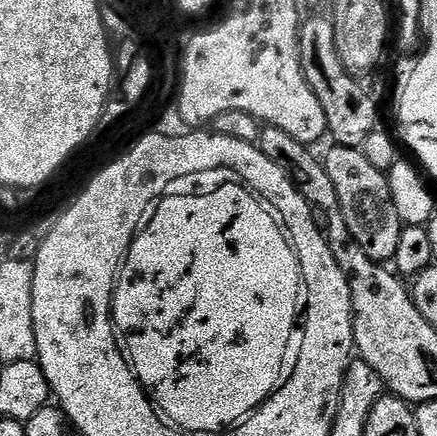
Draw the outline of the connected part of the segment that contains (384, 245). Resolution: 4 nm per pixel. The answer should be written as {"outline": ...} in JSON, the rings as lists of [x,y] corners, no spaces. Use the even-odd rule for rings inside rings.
{"outline":[[[337,144],[331,147],[326,158],[324,154],[324,165],[328,180],[332,180],[336,187],[338,203],[344,212],[344,224],[348,224],[348,232],[352,232],[354,242],[368,252],[373,262],[389,263],[396,252],[396,244],[400,244],[400,232],[404,225],[400,212],[396,212],[396,204],[392,204],[390,179],[368,161],[361,148]]]}

